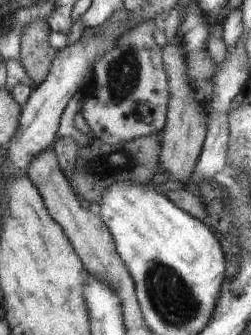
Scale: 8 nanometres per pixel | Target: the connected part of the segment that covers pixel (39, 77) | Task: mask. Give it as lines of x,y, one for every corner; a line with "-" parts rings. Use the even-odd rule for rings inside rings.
35,18
23,26
20,35
20,61
35,86
46,80
53,58
59,52
48,42
50,32
46,22
41,18

